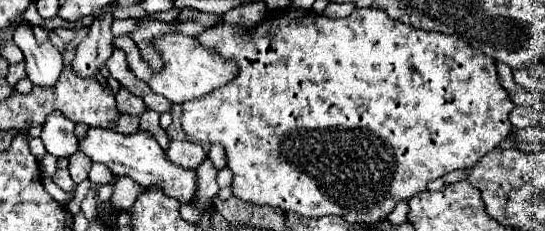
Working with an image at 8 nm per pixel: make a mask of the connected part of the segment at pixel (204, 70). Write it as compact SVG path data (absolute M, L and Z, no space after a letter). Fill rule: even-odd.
M119 34L113 38L113 46L123 50L127 56L127 64L129 70L143 82L149 84L149 88L155 94L165 96L167 100L175 102L175 104L183 104L187 100L195 100L199 96L209 94L211 90L227 84L233 76L235 76L235 64L233 62L225 62L223 58L211 54L209 50L205 50L203 46L199 46L199 42L195 42L195 38L191 36L183 36L183 34L163 34L159 38L153 40L155 50L159 50L159 56L163 60L163 70L155 72L147 60L143 58L143 54L139 54L139 46L135 44L135 40L131 38L131 34Z

